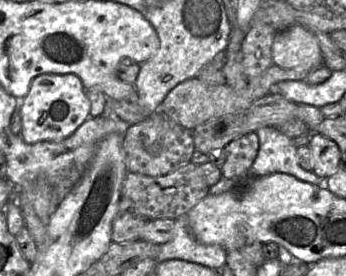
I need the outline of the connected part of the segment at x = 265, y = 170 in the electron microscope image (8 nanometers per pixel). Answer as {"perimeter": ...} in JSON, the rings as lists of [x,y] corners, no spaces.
{"perimeter":[[[262,127],[256,131],[259,138],[257,157],[250,168],[249,177],[257,179],[274,173],[284,173],[300,181],[324,186],[325,180],[312,171],[306,171],[298,163],[297,147],[293,139],[281,133],[277,127]]]}

